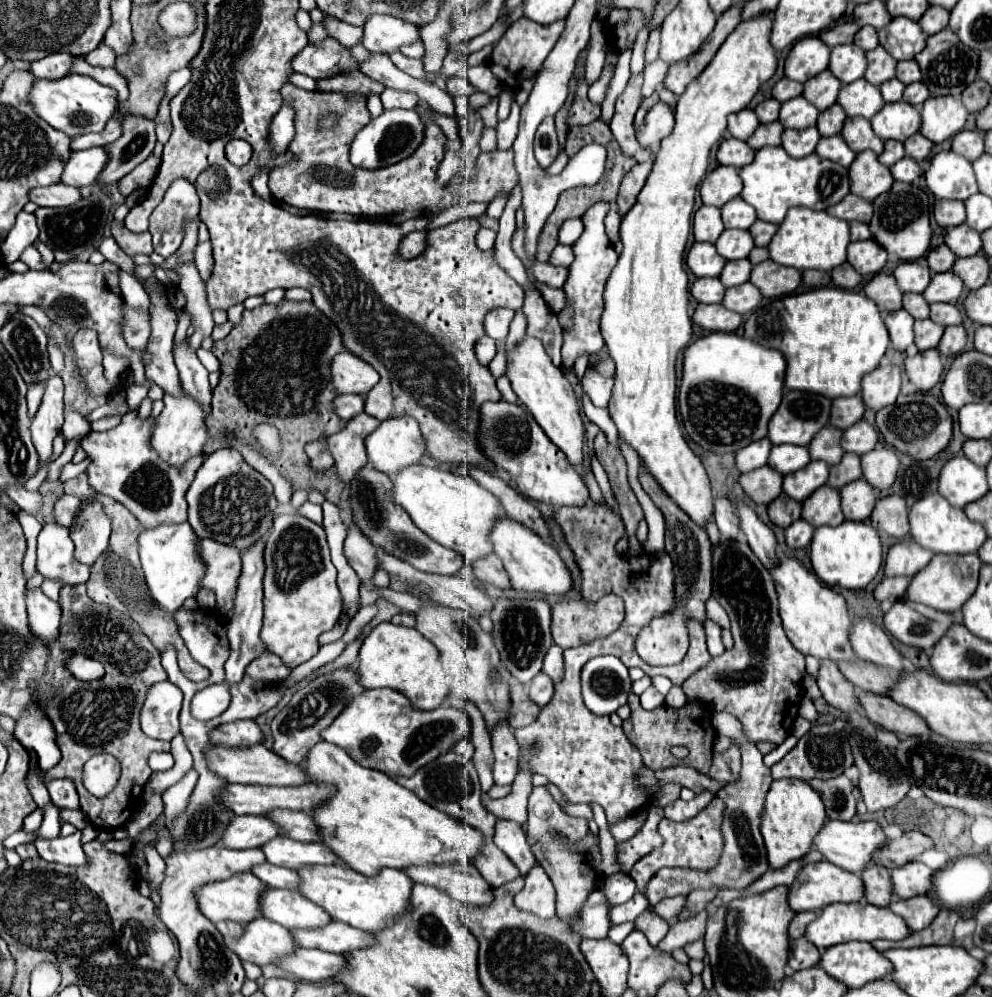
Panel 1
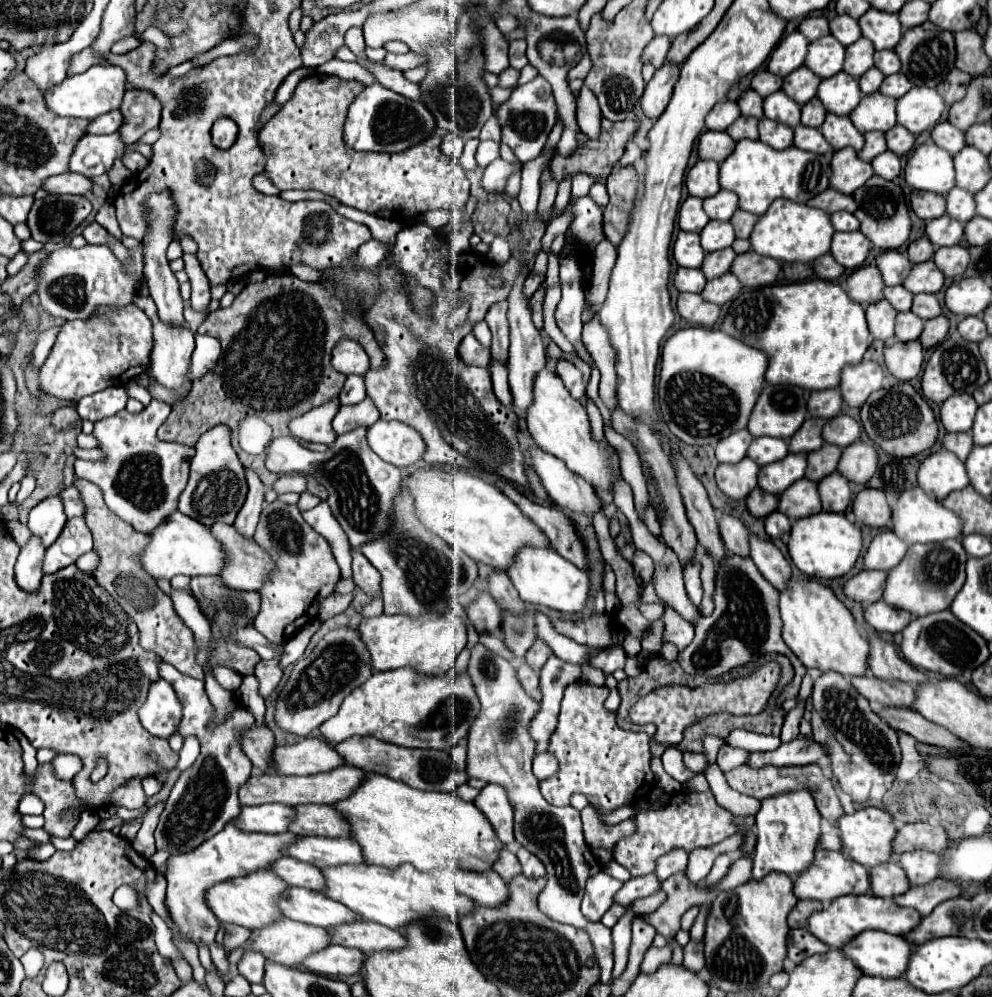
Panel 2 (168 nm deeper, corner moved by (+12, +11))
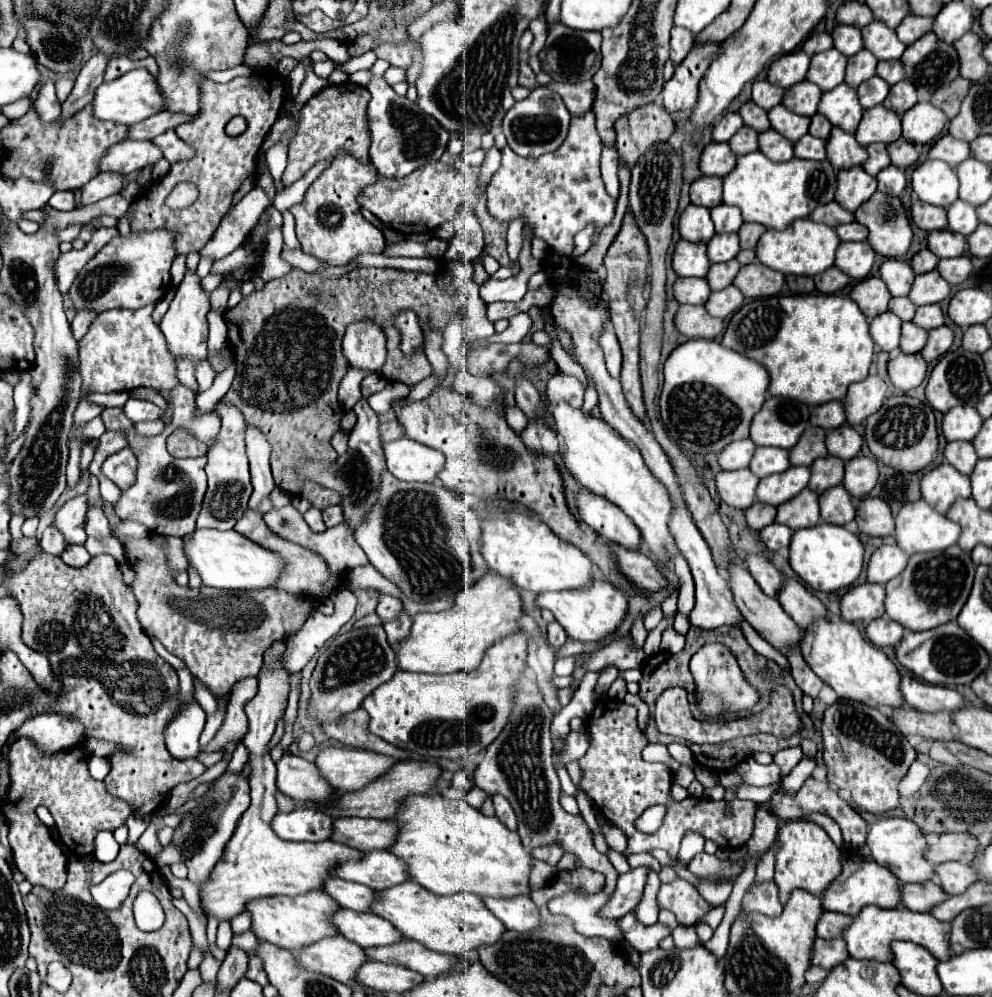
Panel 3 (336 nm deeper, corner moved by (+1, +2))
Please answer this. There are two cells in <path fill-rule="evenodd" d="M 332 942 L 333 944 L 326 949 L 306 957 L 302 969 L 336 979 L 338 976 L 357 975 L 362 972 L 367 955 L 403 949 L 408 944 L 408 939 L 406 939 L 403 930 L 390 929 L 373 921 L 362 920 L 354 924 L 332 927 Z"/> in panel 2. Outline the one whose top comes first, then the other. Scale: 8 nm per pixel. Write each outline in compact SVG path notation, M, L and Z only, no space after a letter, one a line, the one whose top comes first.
M362 920L332 927L332 942L342 947L359 949L365 955L370 955L403 949L408 944L408 939L403 930L390 929L373 921Z
M331 944L322 951L305 958L302 969L336 978L357 975L362 972L367 955L359 949Z

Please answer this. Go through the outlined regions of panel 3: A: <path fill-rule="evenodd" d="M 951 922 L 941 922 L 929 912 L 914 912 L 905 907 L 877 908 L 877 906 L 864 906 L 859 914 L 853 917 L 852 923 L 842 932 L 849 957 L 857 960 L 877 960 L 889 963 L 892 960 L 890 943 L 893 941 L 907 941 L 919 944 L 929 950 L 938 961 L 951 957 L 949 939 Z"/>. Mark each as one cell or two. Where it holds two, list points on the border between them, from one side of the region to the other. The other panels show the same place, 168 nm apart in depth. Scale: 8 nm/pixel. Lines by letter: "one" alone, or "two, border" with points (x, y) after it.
A: one

